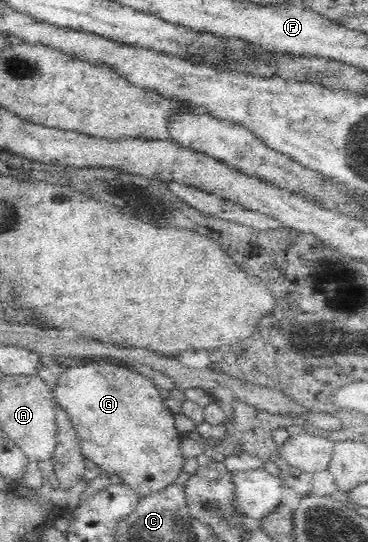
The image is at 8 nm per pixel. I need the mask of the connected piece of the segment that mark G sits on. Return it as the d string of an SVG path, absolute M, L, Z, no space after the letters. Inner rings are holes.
M112 363L72 366L59 374L53 392L55 402L67 409L70 414L85 457L91 459L106 473L116 477L119 482L131 487L139 496L158 493L172 485L174 479L182 473L186 457L180 448L180 439L184 435L176 429L174 415L158 394L158 388L154 386L152 377L142 376L135 370L115 366Z

